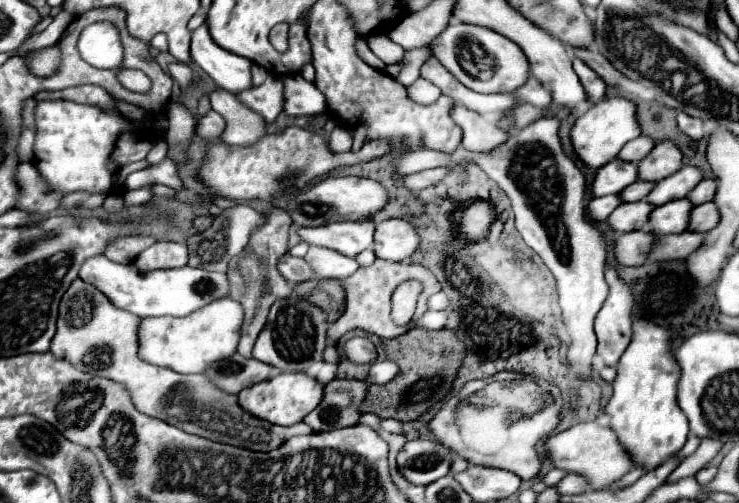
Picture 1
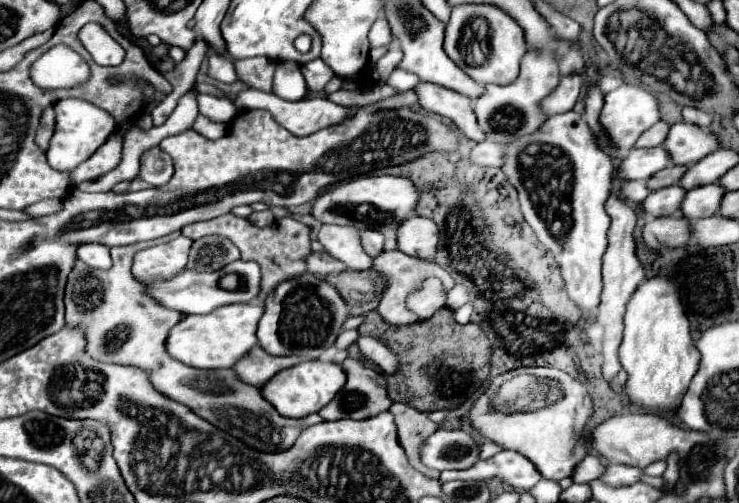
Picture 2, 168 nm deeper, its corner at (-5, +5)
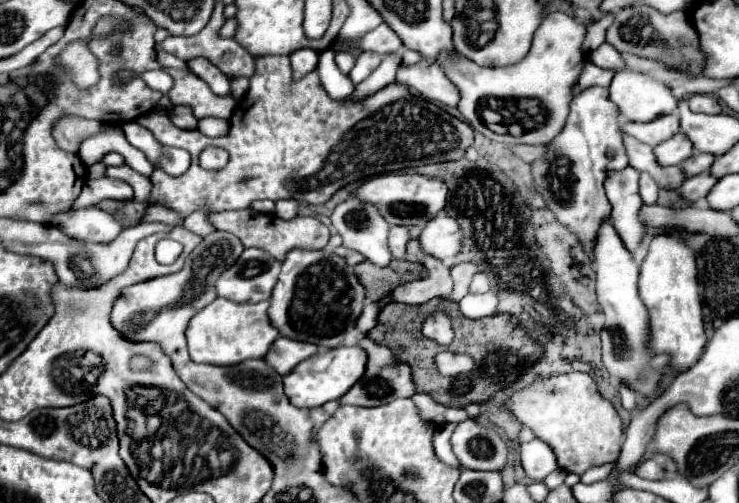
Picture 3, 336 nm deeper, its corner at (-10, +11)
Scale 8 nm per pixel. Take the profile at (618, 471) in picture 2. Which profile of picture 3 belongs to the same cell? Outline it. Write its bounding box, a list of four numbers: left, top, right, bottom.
[635,459,667,481]

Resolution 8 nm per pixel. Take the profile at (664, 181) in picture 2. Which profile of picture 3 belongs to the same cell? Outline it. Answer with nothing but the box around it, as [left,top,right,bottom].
[683,153,715,175]

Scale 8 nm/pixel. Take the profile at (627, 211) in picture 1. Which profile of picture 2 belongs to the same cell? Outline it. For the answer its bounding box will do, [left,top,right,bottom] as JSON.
[640,185,686,217]

